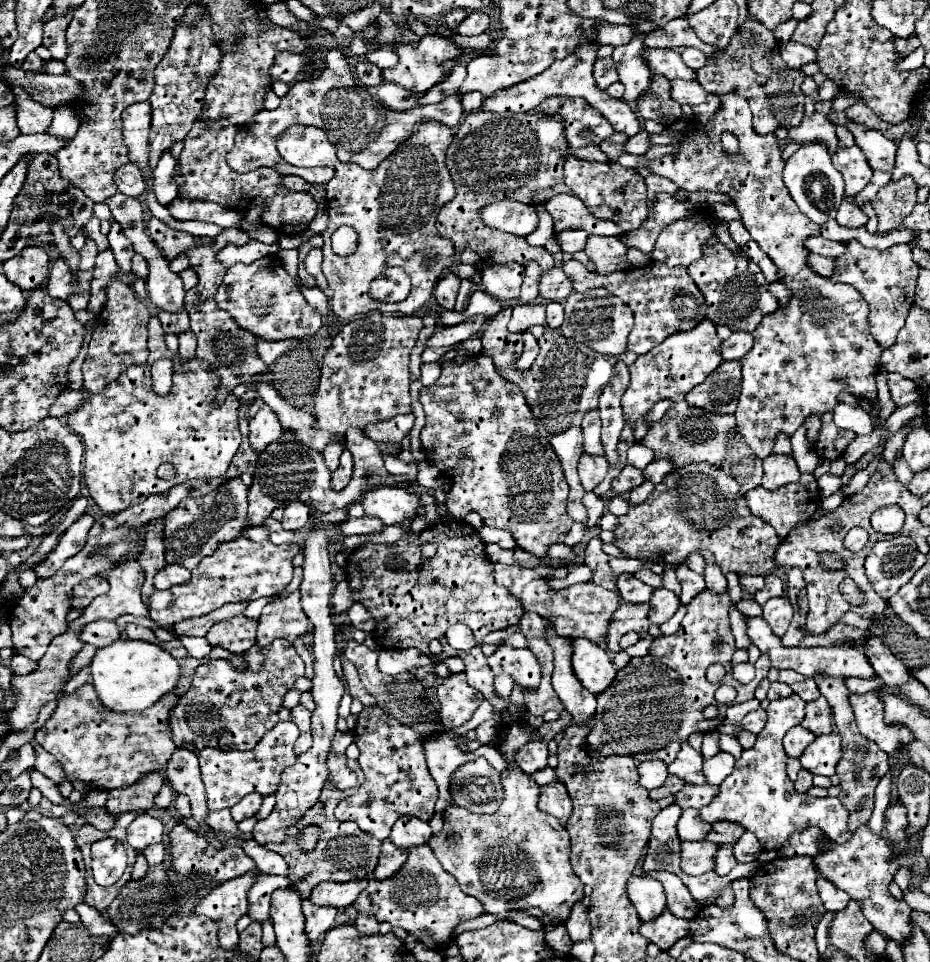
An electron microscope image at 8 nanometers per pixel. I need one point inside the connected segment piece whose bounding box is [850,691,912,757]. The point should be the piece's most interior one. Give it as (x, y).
(869, 711)

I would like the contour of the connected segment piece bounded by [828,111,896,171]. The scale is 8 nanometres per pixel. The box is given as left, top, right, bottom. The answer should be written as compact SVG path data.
M844 111L840 113L830 113L828 119L834 125L846 127L852 135L856 145L864 151L868 165L878 171L892 171L894 169L894 159L896 159L896 145L894 141L886 139L882 133L874 129L864 129L864 125L856 125L854 121L848 121Z

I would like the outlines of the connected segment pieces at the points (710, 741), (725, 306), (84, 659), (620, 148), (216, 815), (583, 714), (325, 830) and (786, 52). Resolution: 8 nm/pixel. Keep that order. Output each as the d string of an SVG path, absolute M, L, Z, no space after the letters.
M718 731L716 733L704 733L704 743L702 743L702 755L708 759L708 757L714 757L720 749L718 749Z
M718 237L716 241L712 241L712 245L704 245L704 257L688 265L688 273L706 299L706 317L716 325L728 325L732 331L752 333L760 325L764 315L778 309L776 297L772 297L762 285L758 285L754 275L748 271L748 255L732 253L718 241Z
M84 645L84 649L76 655L76 661L72 661L72 677L74 677L82 667L90 665L94 653L96 653L96 647L92 647L92 645Z
M612 133L612 137L608 137L600 143L600 149L608 155L610 161L616 161L624 153L624 141L626 139L628 137L624 137L624 133Z
M230 809L210 811L210 813L208 813L208 827L214 829L216 833L228 833L228 835L238 833L238 825L236 825L236 821L230 817Z
M552 625L546 627L546 641L554 651L554 691L558 693L566 711L574 717L574 723L588 723L596 711L596 697L588 693L588 689L576 681L576 673L572 673L572 641L556 635Z
M331 782L325 784L316 805L312 809L308 809L304 819L300 821L300 823L304 823L302 827L306 827L306 825L320 827L320 837L312 851L308 851L308 853L300 851L300 847L297 845L299 829L296 826L286 830L285 842L280 845L276 845L276 843L266 845L266 847L270 847L268 851L280 853L284 857L284 861L288 863L290 889L294 889L300 897L308 897L312 893L312 889L322 881L330 881L330 879L332 881L350 881L350 879L372 877L376 863L378 863L378 855L380 855L380 841L374 839L372 835L364 833L356 823L336 821L336 817L334 817L334 809L338 803L355 792L355 790L348 793L337 791Z
M788 41L786 45L780 47L780 51L782 51L782 59L786 61L786 65L790 69L800 69L802 65L806 65L810 61L816 61L816 51L806 45L800 45L800 43Z

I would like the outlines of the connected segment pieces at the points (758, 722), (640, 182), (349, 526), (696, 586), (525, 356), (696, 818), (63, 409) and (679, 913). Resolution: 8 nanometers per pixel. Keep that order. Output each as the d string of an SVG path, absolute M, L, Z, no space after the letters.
M756 709L756 711L750 711L740 723L738 727L744 731L750 731L754 735L758 735L766 725L766 711L764 709Z
M568 157L564 165L564 181L572 193L584 201L588 211L598 219L608 219L620 225L622 231L634 231L642 225L648 215L648 195L646 183L640 173L626 169L618 163L590 163L576 157Z
M360 517L360 519L346 519L340 523L340 533L344 537L348 535L368 535L368 533L380 533L384 529L384 523L376 517Z
M678 565L676 575L678 575L678 581L682 585L682 595L680 595L682 605L688 605L692 601L692 597L696 597L700 591L706 589L704 575L698 575L698 573L690 571L686 565Z
M529 331L523 332L522 337L524 348L522 355L520 355L520 359L516 361L516 369L526 371L526 369L530 369L530 367L532 367L532 363L534 363L534 359L536 359L536 355L538 355L538 341L534 339L534 336Z
M696 809L682 811L682 817L678 821L678 837L682 841L702 841L710 829L712 825L702 821Z
M64 389L64 391L56 397L56 401L52 403L52 407L48 409L48 415L52 415L52 417L64 417L64 415L72 413L72 411L82 403L84 395L86 395L84 391Z
M666 871L664 873L642 873L642 875L654 877L664 885L666 897L668 897L668 909L676 917L686 917L686 919L696 917L696 913L700 911L700 905L696 905L696 901L692 899L690 891L686 889L680 877L676 877L674 873L666 873Z

